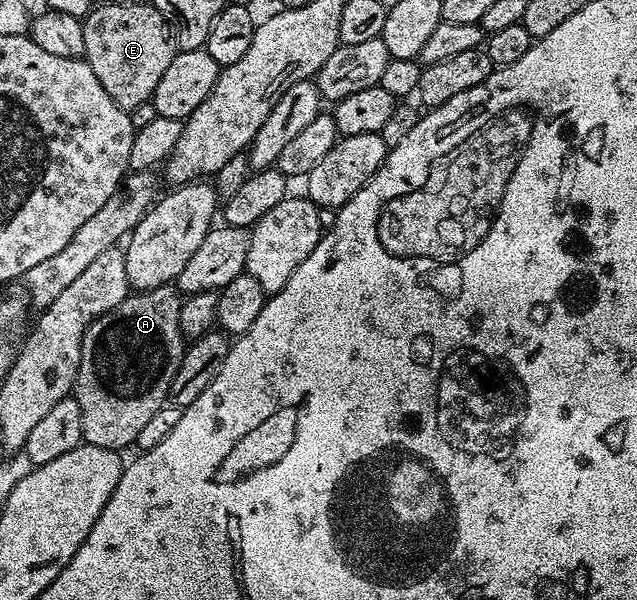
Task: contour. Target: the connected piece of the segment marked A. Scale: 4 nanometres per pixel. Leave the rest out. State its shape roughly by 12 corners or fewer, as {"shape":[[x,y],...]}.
{"shape":[[172,286],[90,322],[83,443],[131,449],[186,347]]}

